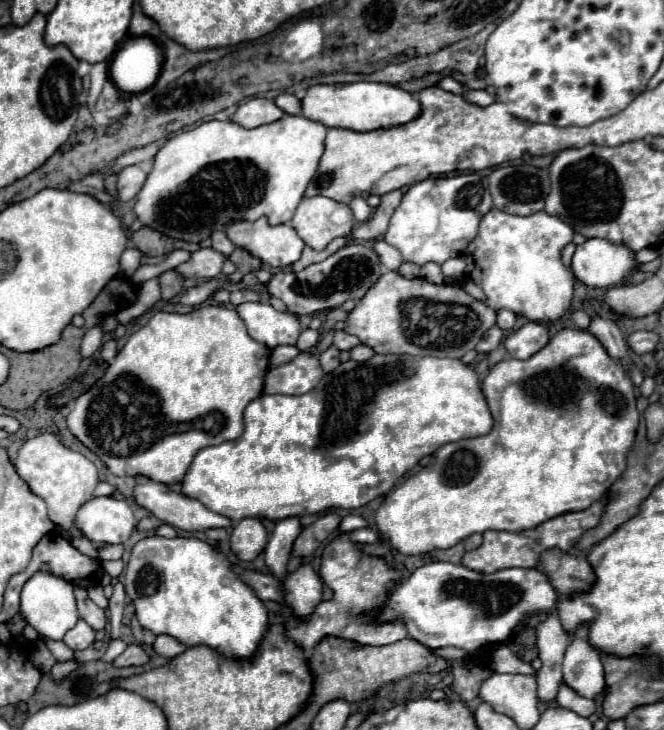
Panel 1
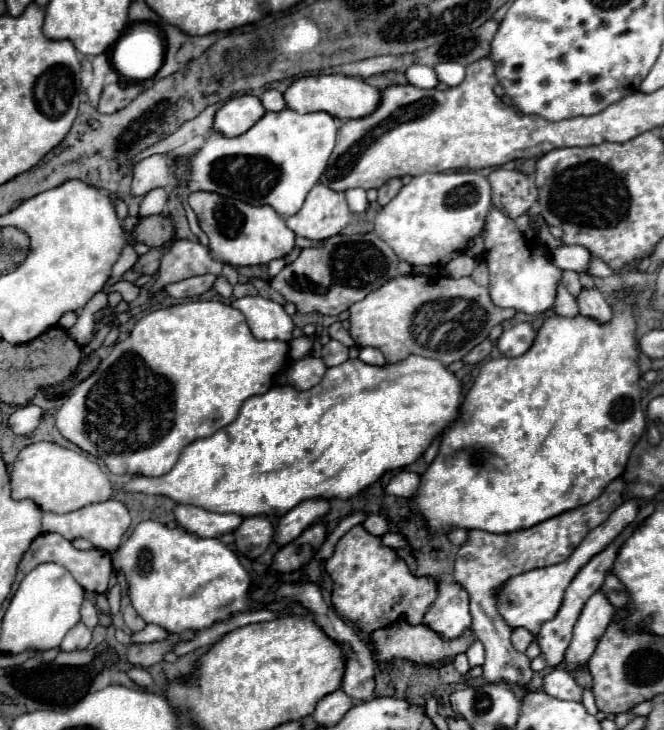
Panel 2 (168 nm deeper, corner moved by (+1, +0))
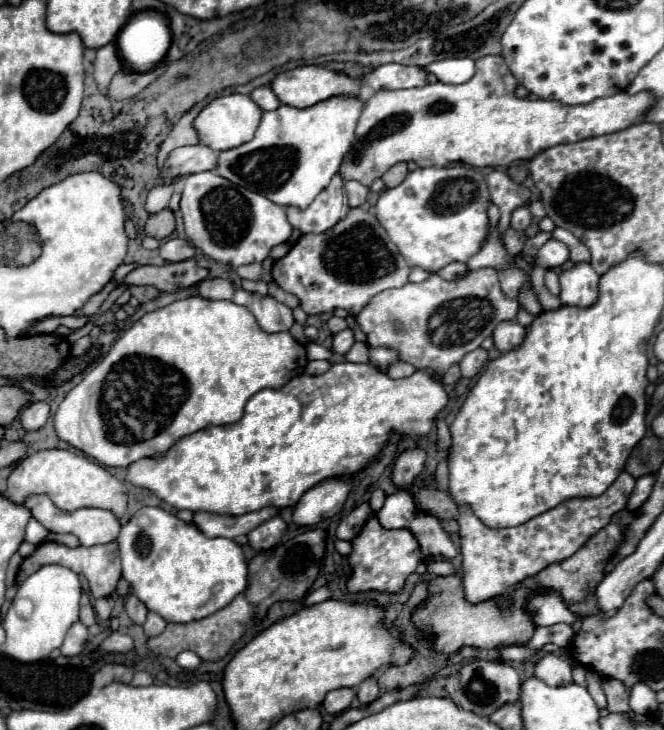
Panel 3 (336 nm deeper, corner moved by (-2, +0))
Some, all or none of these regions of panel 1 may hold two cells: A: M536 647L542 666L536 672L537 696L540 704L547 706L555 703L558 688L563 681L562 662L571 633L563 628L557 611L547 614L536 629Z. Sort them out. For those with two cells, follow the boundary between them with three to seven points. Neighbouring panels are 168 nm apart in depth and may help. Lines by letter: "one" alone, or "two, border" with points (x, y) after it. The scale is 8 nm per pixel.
A: one

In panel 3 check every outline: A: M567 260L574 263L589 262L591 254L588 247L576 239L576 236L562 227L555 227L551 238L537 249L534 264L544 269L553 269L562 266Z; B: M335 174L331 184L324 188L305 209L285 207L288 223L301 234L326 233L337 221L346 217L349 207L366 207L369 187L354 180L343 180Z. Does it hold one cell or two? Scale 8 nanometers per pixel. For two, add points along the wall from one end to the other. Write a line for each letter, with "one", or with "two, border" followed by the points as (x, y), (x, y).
A: two, border (551, 237), (553, 236), (558, 239), (567, 247), (569, 259)
B: two, border (345, 181), (343, 190), (345, 202), (349, 206)

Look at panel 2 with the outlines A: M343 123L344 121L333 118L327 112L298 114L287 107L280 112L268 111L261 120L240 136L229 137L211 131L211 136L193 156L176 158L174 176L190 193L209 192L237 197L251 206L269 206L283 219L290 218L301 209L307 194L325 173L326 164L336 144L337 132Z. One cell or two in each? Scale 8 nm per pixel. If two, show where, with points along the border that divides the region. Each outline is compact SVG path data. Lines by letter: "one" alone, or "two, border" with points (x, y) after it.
A: one

